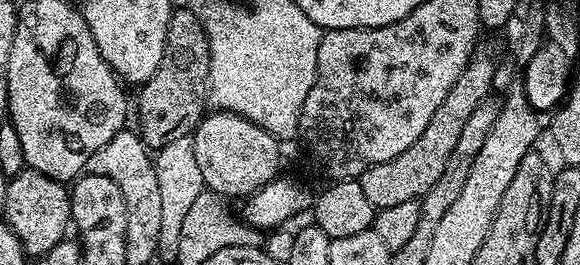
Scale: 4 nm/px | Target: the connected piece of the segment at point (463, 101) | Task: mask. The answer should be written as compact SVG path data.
M480 43L475 47L475 55L470 63L461 71L457 83L453 83L453 88L449 90L449 95L445 95L441 107L437 107L433 119L429 119L429 127L421 131L421 139L413 143L413 147L401 151L393 159L385 163L371 165L357 179L361 183L361 191L365 191L369 203L378 211L385 207L394 207L396 203L409 203L419 201L437 179L441 179L441 174L445 172L445 163L449 163L449 155L453 155L453 147L457 147L457 139L461 136L461 131L465 123L473 116L473 111L481 102L488 100L492 96L493 75L497 54L490 49L486 43Z

